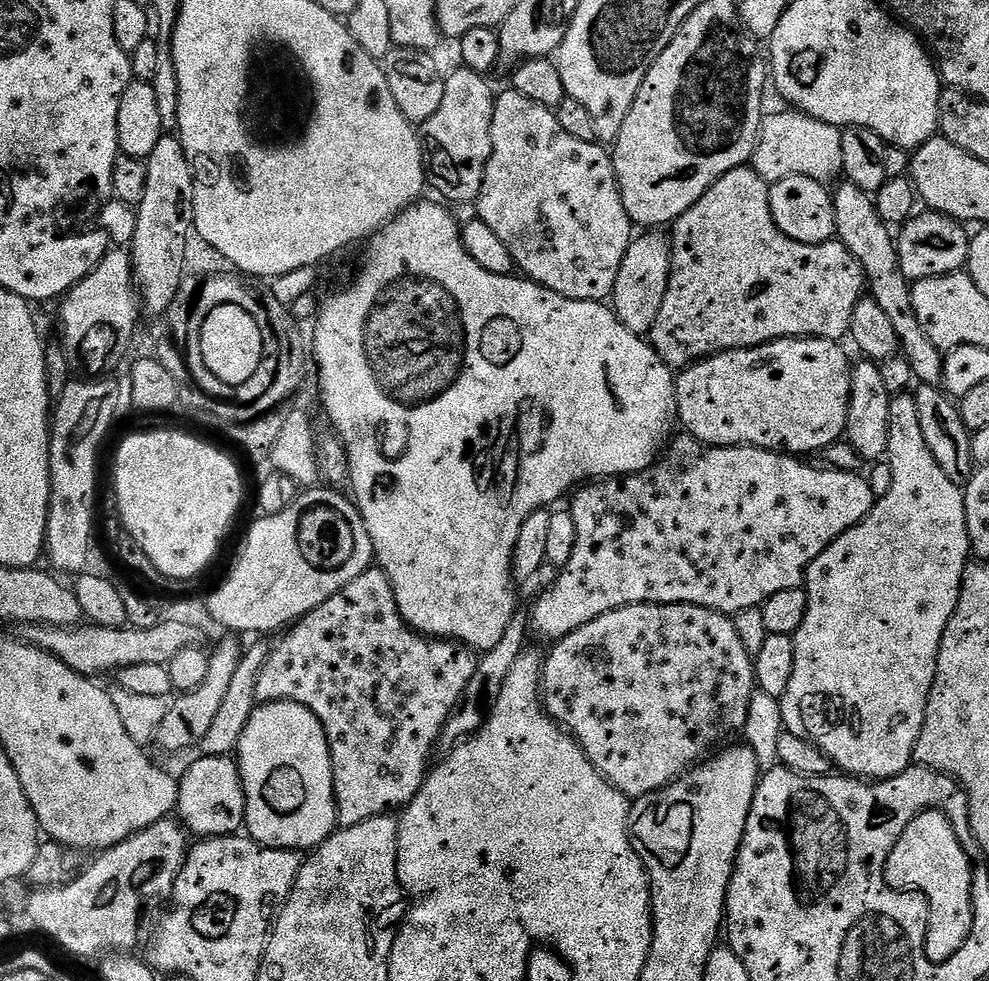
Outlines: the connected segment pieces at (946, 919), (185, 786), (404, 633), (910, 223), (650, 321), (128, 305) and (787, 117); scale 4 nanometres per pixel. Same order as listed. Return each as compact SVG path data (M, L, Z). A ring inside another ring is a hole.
M928 809L915 816L902 838L895 844L884 867L884 881L896 891L914 888L928 902L927 937L924 955L933 964L952 960L972 932L973 908L972 861L958 842L949 819L940 811Z
M201 755L179 777L178 802L176 812L181 825L193 837L211 838L230 836L244 828L246 798L240 777L240 765L232 756Z
M376 566L369 568L358 578L354 578L354 582L350 582L350 586L338 590L338 594L334 594L334 598L322 602L322 606L310 610L310 614L301 616L280 638L280 641L275 641L272 653L266 660L266 666L262 668L262 674L258 674L256 699L260 704L269 704L279 700L298 702L310 709L318 718L318 722L322 722L334 766L334 794L336 795L336 818L339 827L358 826L358 822L366 822L375 816L387 816L403 809L415 798L418 790L424 784L430 771L428 759L431 758L432 751L437 751L446 718L458 700L462 698L463 691L470 684L470 680L474 678L478 660L473 649L465 648L464 645L450 640L437 640L415 632L402 618L402 614L398 610L398 602L394 602L394 590L390 586L386 574Z
M921 211L913 215L899 229L896 249L898 262L902 266L902 274L906 274L909 282L945 276L951 272L959 272L967 265L970 232L958 220L951 220L941 212Z
M650 230L637 235L627 248L626 257L618 270L617 281L610 297L610 306L620 322L631 333L649 335L669 286L672 268L671 243L659 231Z
M109 250L95 270L68 291L60 306L60 328L64 331L62 343L73 369L83 366L96 372L104 368L117 354L124 352L128 341L137 335L136 323L142 317L142 301L131 255L127 251Z
M784 111L788 112L767 113L761 119L759 140L750 166L769 184L785 180L790 176L814 178L823 184L831 183L829 181L832 179L835 181L844 169L842 130L830 123L814 119L804 112Z

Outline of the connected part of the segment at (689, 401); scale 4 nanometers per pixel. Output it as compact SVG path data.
M797 338L795 340L772 340L757 348L735 348L733 352L717 352L707 360L697 360L688 365L676 376L676 414L679 423L684 423L683 431L701 444L713 448L765 448L771 452L785 454L815 454L820 449L833 444L845 435L848 426L848 407L850 406L850 390L852 389L853 365L848 364L848 356L840 349L841 345L834 340L818 340L815 338Z

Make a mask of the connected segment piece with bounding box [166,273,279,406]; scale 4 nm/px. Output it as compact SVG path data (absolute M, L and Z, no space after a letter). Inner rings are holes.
M237 273L210 275L201 283L203 286L196 298L197 281L186 278L181 281L179 292L175 295L174 302L171 303L167 310L166 321L168 320L173 341L178 344L183 344L186 341L186 346L184 345L185 362L194 381L203 392L219 401L229 401L237 395L237 401L241 405L252 406L274 384L274 378L276 378L276 371L278 369L279 340L269 326L269 313L264 306L263 299L246 283L248 282ZM222 305L242 307L242 310L246 310L258 322L259 328L262 330L263 360L258 364L255 375L249 381L240 384L237 389L232 388L228 383L224 383L220 378L215 377L211 373L210 368L206 366L206 362L203 361L201 344L203 323L209 318L211 311L216 310Z

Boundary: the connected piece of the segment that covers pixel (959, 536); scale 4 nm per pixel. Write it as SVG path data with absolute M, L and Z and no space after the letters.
M896 394L893 395L890 402L890 442L888 443L888 455L886 463L890 466L890 475L894 477L890 481L890 490L884 496L879 497L876 505L870 510L870 514L861 524L854 526L850 530L846 530L846 534L842 534L834 542L830 542L830 546L826 546L826 550L822 550L822 554L818 554L818 558L814 558L814 562L810 562L808 571L804 574L803 589L808 596L808 605L806 606L806 618L802 618L802 626L798 626L796 635L792 637L794 642L794 674L790 674L790 686L786 690L786 694L780 697L780 709L782 710L782 718L784 719L784 727L790 734L798 734L798 738L803 740L811 740L813 744L817 744L822 750L822 754L826 754L826 758L830 758L833 765L841 773L847 774L853 778L859 778L869 782L878 780L889 780L898 774L902 774L913 763L916 755L916 743L918 742L918 734L922 734L922 722L926 718L926 706L930 698L930 690L934 682L934 674L936 673L936 663L938 662L938 654L942 646L942 634L946 630L946 626L950 622L950 618L954 614L954 610L958 606L958 598L960 597L960 587L964 581L964 570L970 563L970 545L968 542L968 531L966 530L966 506L964 505L964 489L961 485L950 482L950 478L946 478L942 466L938 466L938 461L934 459L934 454L930 454L930 446L926 446L926 438L922 435L922 422L918 418L918 406L916 405L915 395L912 394Z

